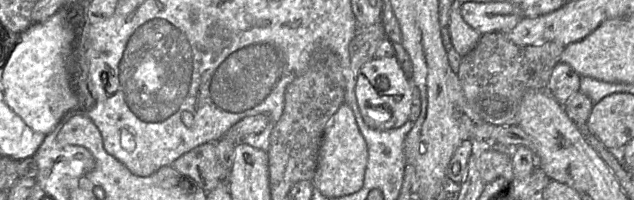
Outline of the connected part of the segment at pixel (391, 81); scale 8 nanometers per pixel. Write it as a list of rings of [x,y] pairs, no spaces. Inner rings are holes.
[[[375,56],[365,63],[357,75],[355,94],[361,115],[371,128],[396,129],[409,120],[412,106],[411,85],[395,56]]]

